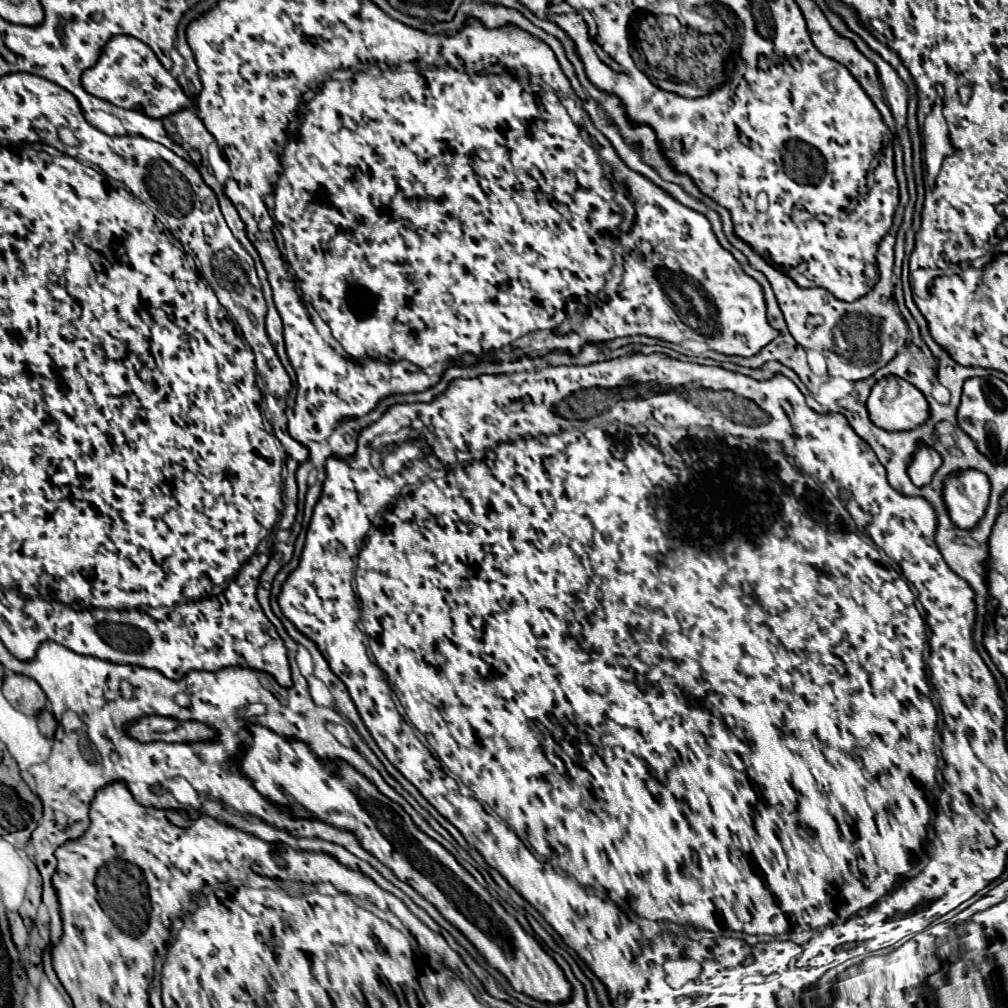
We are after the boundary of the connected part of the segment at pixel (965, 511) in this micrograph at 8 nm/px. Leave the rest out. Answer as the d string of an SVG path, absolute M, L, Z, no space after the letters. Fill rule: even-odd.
M962 470L944 482L944 502L958 528L972 530L986 512L990 482L978 470Z

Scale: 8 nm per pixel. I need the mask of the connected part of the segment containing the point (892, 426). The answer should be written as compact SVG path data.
M896 376L878 380L866 406L870 420L888 432L914 430L928 420L928 400L924 394Z

